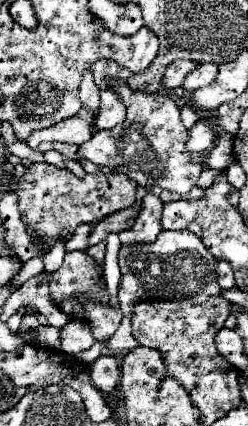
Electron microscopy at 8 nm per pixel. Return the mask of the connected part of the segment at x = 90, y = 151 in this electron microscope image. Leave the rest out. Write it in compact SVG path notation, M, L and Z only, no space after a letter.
M115 80L109 82L109 88L113 88L123 100L127 118L123 124L111 130L95 132L89 142L79 146L77 154L93 164L119 166L117 172L125 172L141 186L159 186L177 194L189 192L205 166L205 156L185 150L187 130L179 120L179 106L175 100L169 94L133 92L127 84Z

